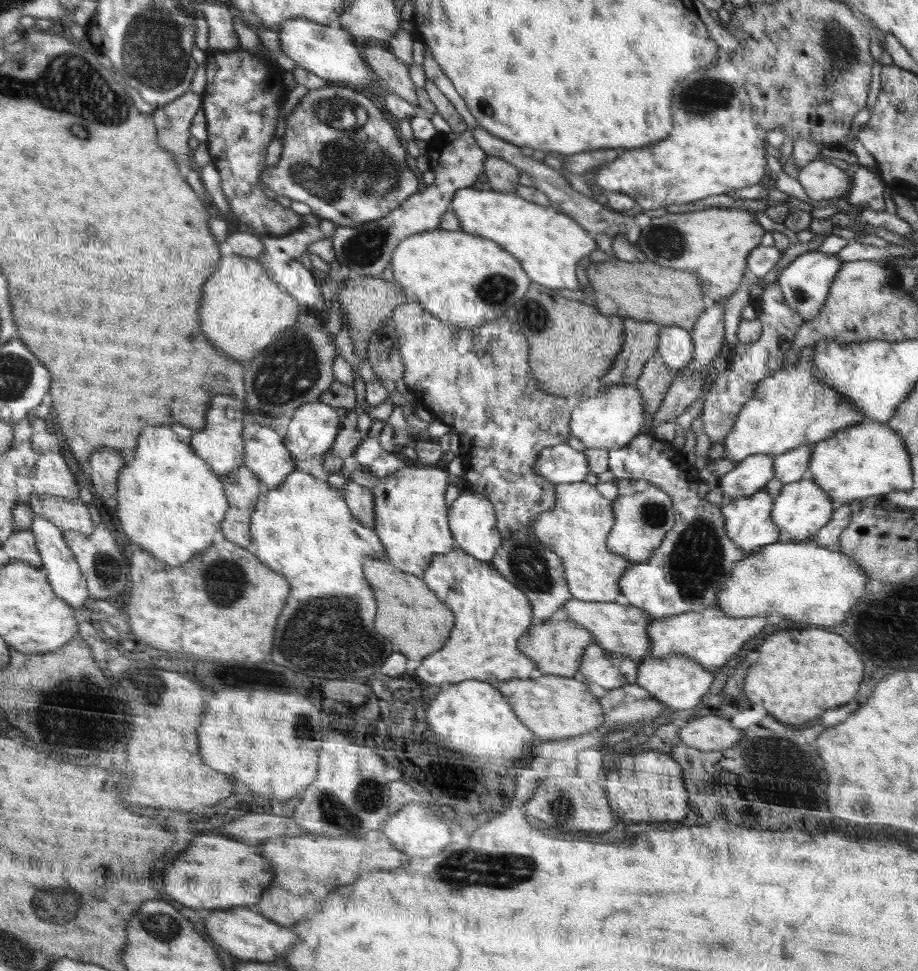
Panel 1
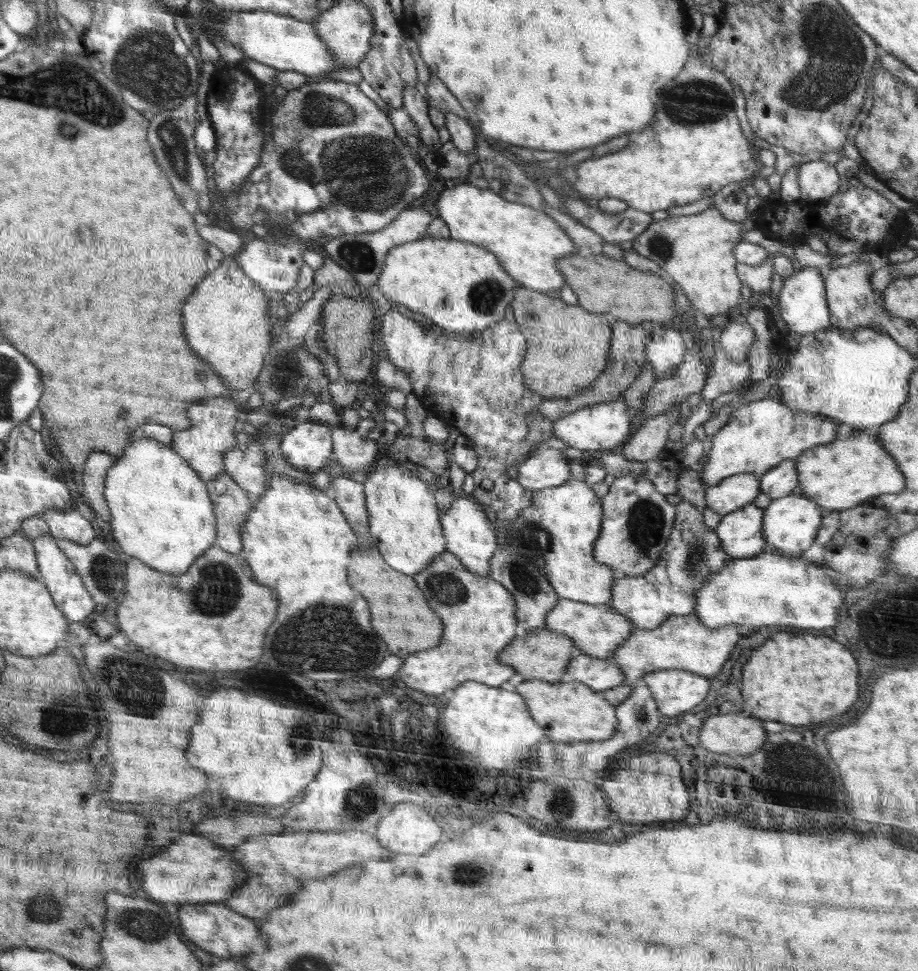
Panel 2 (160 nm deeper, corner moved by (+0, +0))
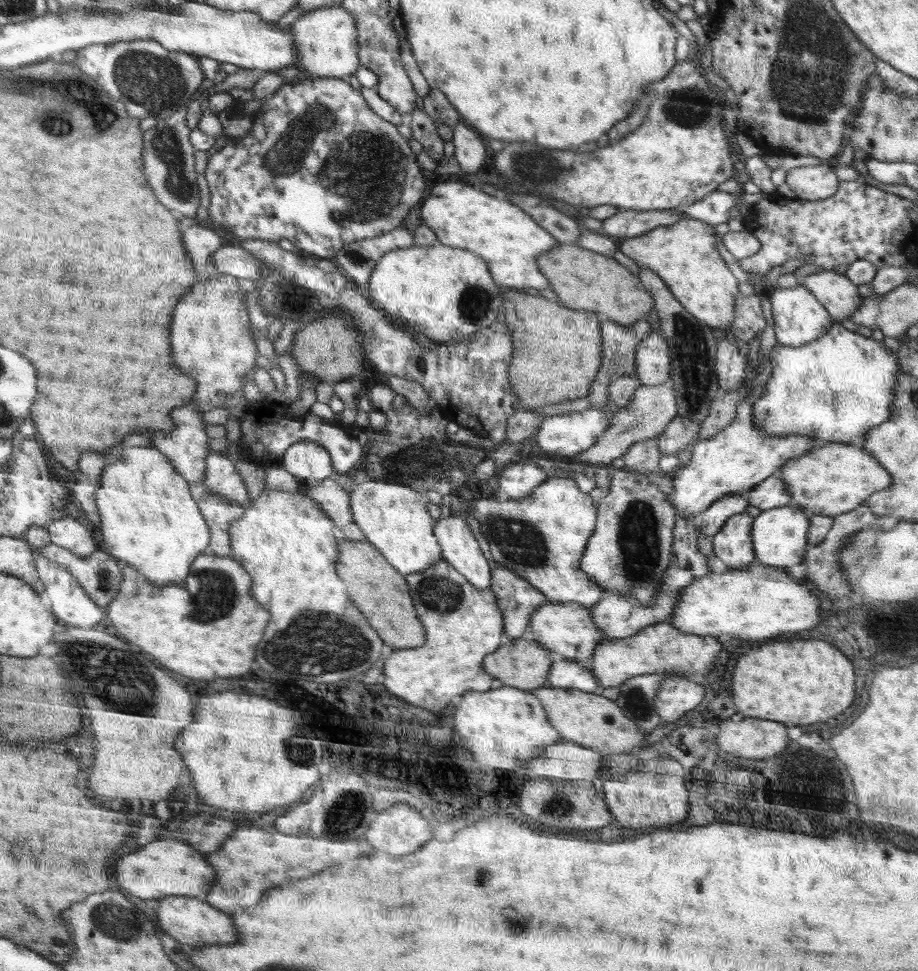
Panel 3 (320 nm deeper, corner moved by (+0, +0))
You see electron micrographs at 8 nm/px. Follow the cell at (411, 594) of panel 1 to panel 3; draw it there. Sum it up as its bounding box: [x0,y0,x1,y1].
[336,538,426,648]

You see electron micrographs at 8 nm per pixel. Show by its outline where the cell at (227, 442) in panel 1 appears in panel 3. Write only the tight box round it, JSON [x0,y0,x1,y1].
[151,404,208,485]

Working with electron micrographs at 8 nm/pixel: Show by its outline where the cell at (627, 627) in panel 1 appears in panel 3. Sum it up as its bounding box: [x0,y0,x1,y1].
[529,602,605,664]

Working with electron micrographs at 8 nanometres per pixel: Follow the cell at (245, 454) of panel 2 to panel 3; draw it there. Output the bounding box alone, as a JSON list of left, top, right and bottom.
[202,452,250,508]

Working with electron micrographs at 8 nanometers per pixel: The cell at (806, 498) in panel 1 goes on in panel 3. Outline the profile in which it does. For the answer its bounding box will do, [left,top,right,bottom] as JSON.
[751,506,810,568]

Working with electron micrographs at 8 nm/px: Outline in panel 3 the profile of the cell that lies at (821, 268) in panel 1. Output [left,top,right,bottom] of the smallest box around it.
[769,284,835,347]

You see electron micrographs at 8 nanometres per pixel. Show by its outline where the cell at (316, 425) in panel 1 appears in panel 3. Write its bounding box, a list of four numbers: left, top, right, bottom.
[281,440,332,485]

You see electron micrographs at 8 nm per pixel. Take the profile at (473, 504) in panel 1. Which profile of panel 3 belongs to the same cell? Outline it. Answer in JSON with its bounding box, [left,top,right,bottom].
[435,514,490,591]

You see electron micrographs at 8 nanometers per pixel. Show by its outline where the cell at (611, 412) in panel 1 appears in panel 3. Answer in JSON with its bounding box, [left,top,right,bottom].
[534,409,610,457]

